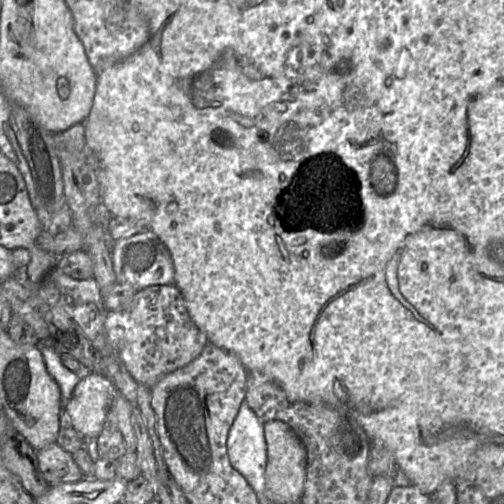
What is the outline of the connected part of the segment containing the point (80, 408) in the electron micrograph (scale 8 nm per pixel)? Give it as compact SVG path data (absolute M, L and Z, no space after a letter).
M101 373L86 374L75 386L66 407L73 427L86 439L97 439L117 388Z

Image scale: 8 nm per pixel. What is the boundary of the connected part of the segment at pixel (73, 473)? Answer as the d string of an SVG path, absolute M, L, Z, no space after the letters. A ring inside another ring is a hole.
M57 442L44 447L38 453L41 473L50 485L82 481L84 474L73 460L71 454Z

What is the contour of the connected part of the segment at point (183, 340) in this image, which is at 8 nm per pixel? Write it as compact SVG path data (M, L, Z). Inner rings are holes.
M155 285L136 292L131 306L124 311L108 311L104 323L104 346L114 352L138 384L152 388L163 376L195 359L208 344L204 332L196 325L175 285Z

